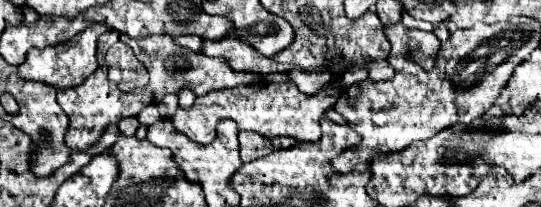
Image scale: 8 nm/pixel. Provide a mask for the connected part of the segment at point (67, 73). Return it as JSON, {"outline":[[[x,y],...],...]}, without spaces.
{"outline":[[[92,25],[86,31],[82,31],[78,37],[72,37],[72,41],[68,41],[64,45],[54,45],[54,47],[48,47],[48,49],[30,49],[26,61],[18,67],[20,77],[42,81],[42,83],[52,85],[56,89],[78,87],[98,67],[98,63],[96,63],[96,41],[102,33],[106,33],[104,25]]]}

